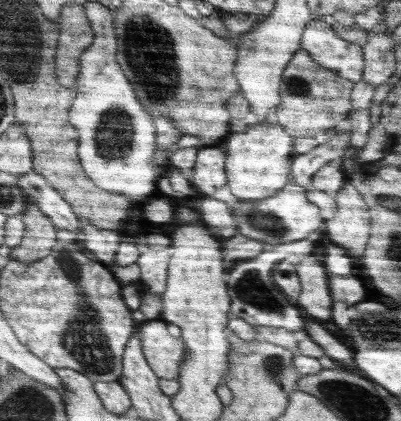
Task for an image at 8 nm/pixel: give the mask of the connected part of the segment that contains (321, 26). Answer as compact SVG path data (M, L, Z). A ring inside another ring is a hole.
M312 19L305 25L301 34L300 48L302 49L303 35L307 35L307 31L313 31L313 49L307 49L307 53L310 53L319 65L354 84L362 79L364 57L361 43L349 43L341 39L332 25L323 19ZM327 27L329 27L329 35L315 35L315 31L327 31Z

